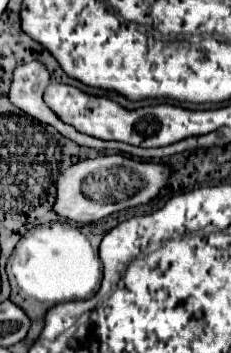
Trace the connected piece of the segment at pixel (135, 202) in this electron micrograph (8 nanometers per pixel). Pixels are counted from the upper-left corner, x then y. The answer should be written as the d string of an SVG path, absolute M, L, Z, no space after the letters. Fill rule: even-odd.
M121 154L97 156L93 160L89 158L89 160L69 166L61 174L61 178L57 180L57 198L53 204L53 212L61 218L75 220L79 224L97 222L123 208L147 204L165 186L169 174L171 170L165 164L141 162L129 156L121 156Z

